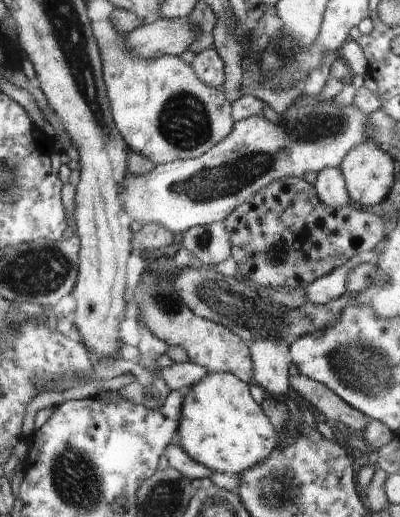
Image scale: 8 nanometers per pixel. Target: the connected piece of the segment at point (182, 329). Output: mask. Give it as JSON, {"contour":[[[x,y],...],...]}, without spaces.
{"contour":[[[150,267],[145,269],[134,291],[127,296],[126,303],[136,321],[142,321],[164,344],[185,349],[191,363],[201,365],[209,373],[228,372],[243,383],[253,383],[253,364],[248,345],[222,325],[193,315],[174,289],[170,273],[162,269],[154,273]]]}

